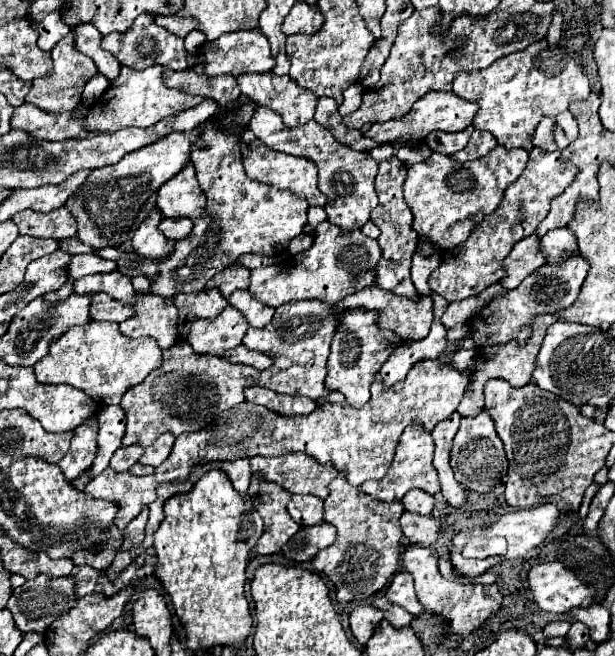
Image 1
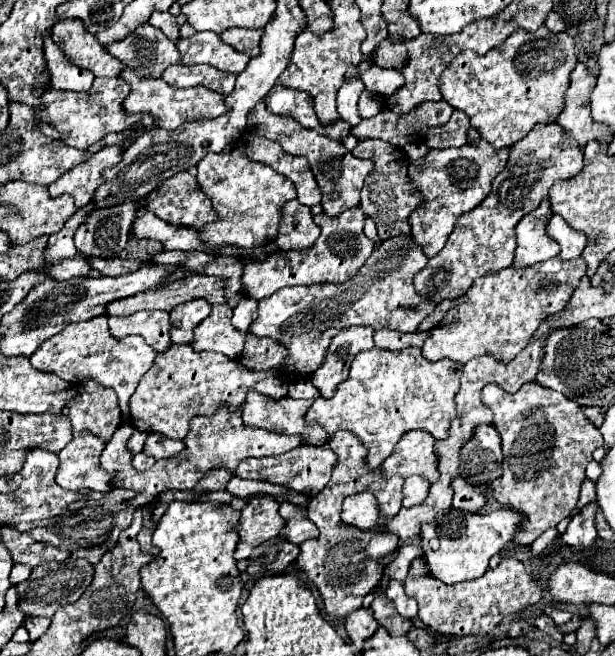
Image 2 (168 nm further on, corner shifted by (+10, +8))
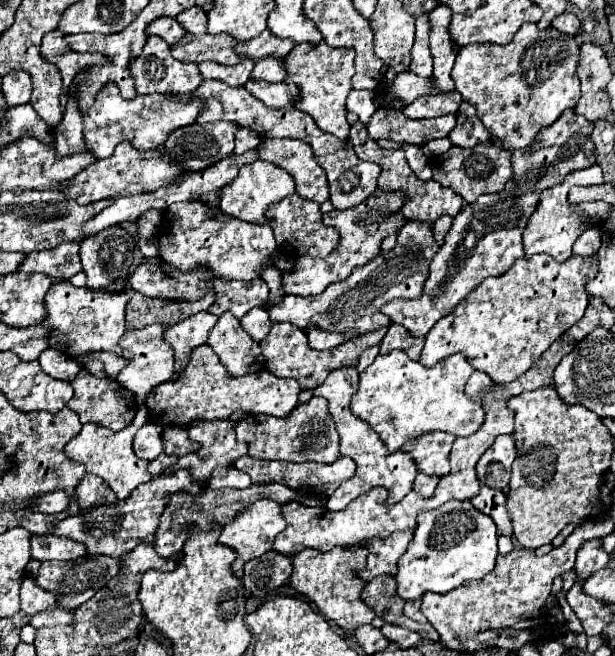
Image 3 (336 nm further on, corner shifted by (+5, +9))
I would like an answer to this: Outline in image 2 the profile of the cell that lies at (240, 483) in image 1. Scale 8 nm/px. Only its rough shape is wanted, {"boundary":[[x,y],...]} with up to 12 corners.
{"boundary":[[224,468],[210,470],[194,492],[226,490],[234,474]]}

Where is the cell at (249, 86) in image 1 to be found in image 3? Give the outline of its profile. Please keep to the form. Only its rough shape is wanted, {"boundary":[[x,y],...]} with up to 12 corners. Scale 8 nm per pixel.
{"boundary":[[187,33],[171,47],[183,63],[237,65],[233,37]]}

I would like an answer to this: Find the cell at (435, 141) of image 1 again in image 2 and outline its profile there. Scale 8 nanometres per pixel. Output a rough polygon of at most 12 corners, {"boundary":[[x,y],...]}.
{"boundary":[[454,110],[444,126],[428,130],[428,148],[466,144],[468,116]]}

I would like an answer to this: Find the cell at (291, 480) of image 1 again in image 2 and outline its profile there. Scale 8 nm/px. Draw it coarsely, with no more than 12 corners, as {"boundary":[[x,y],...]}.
{"boundary":[[328,446],[246,458],[236,476],[288,486],[308,498],[330,480]]}

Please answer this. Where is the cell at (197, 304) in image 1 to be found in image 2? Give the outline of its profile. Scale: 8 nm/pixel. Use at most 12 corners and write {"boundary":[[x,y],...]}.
{"boundary":[[204,298],[170,312],[174,344],[192,342],[192,328],[210,314]]}

